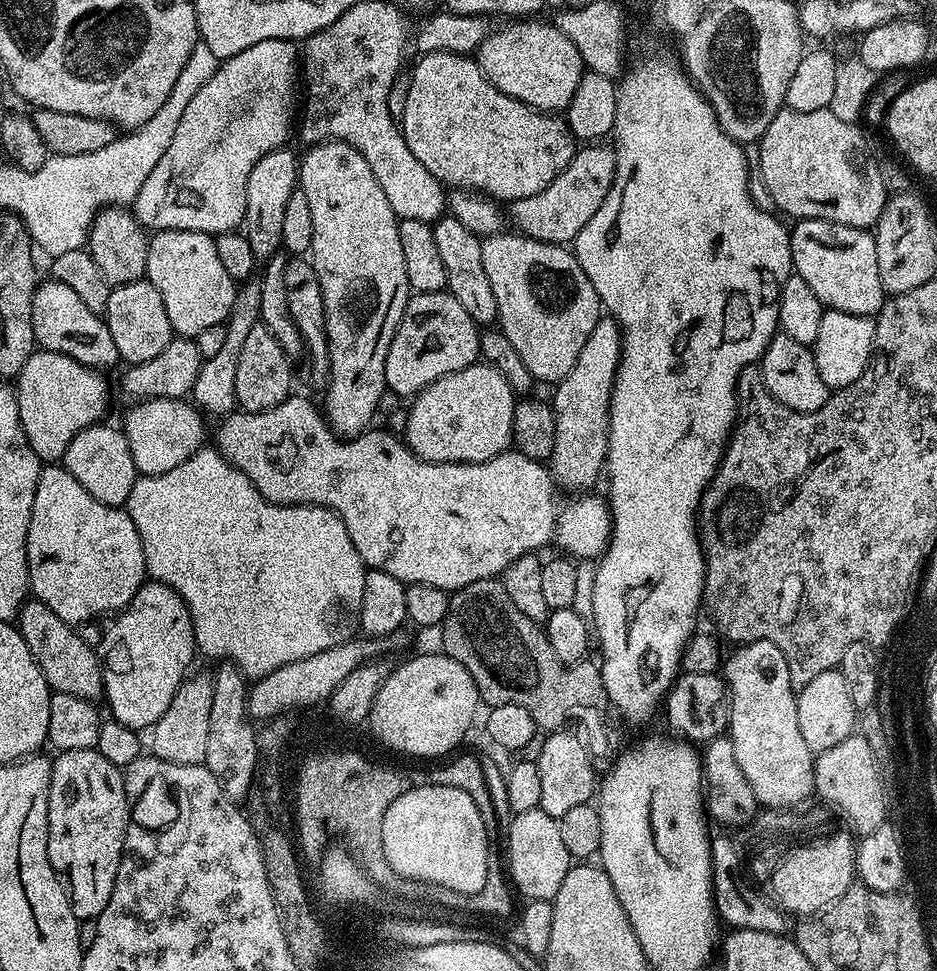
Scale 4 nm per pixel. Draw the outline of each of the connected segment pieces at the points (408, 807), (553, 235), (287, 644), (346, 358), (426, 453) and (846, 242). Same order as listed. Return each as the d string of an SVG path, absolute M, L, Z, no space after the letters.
M450 785L410 786L398 798L394 798L394 802L390 802L382 818L382 850L399 876L448 887L462 895L472 895L482 890L486 883L490 851L488 835L490 829L484 824L474 799L466 791Z
M604 146L581 147L572 155L568 168L562 170L562 174L558 174L558 178L554 178L554 182L550 182L550 186L546 186L546 190L542 190L538 194L530 194L526 198L518 198L507 205L508 212L512 215L513 222L516 223L515 231L517 233L528 236L531 240L541 240L547 244L561 246L571 245L575 241L582 226L586 226L586 222L590 222L590 218L594 218L598 206L602 206L602 202L616 177L615 151L611 147L600 147Z
M205 446L186 462L182 462L182 466L166 470L166 474L137 478L134 490L130 490L126 511L142 538L142 550L148 567L147 575L157 584L170 586L184 599L192 616L196 647L203 655L205 652L208 656L224 656L220 658L227 658L235 664L245 677L259 678L290 662L310 658L310 654L318 654L341 643L340 619L344 616L343 604L356 606L360 602L362 561L358 550L354 550L354 542L350 542L350 534L346 534L346 526L329 508L317 508L314 504L272 504L255 488L250 478L242 474L242 470L229 464L228 459L221 456L215 447Z
M325 139L323 144L313 144L307 149L305 156L301 155L298 160L298 188L306 194L306 199L310 201L310 211L312 211L314 221L314 238L312 239L312 250L310 259L314 270L318 274L318 282L322 286L322 302L324 303L324 317L326 318L326 334L328 335L328 375L326 383L328 389L324 392L324 404L322 412L326 417L326 423L337 436L341 438L351 438L369 431L372 419L377 419L380 399L386 391L386 354L390 350L390 342L400 325L402 314L406 310L410 299L410 289L406 278L406 258L402 258L402 238L398 238L400 220L390 210L390 202L386 194L382 191L382 186L378 186L378 178L374 178L374 170L370 170L370 162L354 150L354 146L342 143L341 140Z
M487 362L471 364L454 374L438 378L415 396L411 401L412 406L407 409L408 421L402 439L415 456L435 464L486 462L498 454L509 451L517 399L517 393L513 392L510 382L506 382L506 378L498 374L493 364Z
M802 220L791 229L792 267L795 275L808 283L810 290L818 294L825 309L846 314L858 314L869 318L879 313L884 305L886 293L882 286L882 278L878 274L878 254L876 253L876 237L867 228L842 226L838 222L825 220Z

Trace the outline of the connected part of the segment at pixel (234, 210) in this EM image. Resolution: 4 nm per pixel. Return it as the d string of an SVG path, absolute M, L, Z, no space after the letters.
M263 40L246 50L242 50L242 54L234 54L230 59L223 61L217 67L214 78L210 78L210 82L206 82L206 86L202 86L202 90L198 90L198 94L194 94L194 98L190 98L190 103L182 114L182 122L178 122L178 130L170 142L169 149L158 162L158 166L154 166L154 170L150 172L150 178L146 178L146 183L142 186L138 198L130 206L141 227L156 232L194 230L195 232L206 232L213 238L219 236L221 232L237 231L243 225L246 214L246 182L250 182L250 170L254 170L256 163L266 154L285 147L289 143L288 135L291 132L293 135L294 121L298 116L298 104L292 101L292 87L295 86L296 80L298 84L298 48L290 40Z

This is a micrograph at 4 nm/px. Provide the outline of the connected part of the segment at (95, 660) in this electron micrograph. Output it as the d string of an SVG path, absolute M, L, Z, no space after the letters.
M29 598L20 608L20 614L14 621L20 629L26 646L30 646L30 654L34 654L34 662L42 670L48 687L53 692L74 694L83 700L100 702L104 700L104 669L97 649L73 625L62 622L50 606L42 601Z

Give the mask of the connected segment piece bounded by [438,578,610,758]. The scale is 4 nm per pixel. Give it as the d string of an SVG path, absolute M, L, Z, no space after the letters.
M499 579L470 582L470 586L455 589L451 593L448 613L438 635L444 643L443 651L454 658L454 662L462 662L462 666L466 666L466 674L474 678L474 686L478 686L478 694L485 705L493 708L503 704L522 706L530 710L530 718L534 718L537 729L545 733L563 729L567 720L573 720L593 757L600 758L607 750L610 705L599 663L592 661L591 664L591 659L585 658L579 664L563 664L550 647L543 627L526 618L526 614L522 614L522 610L510 602L510 594L506 594Z

